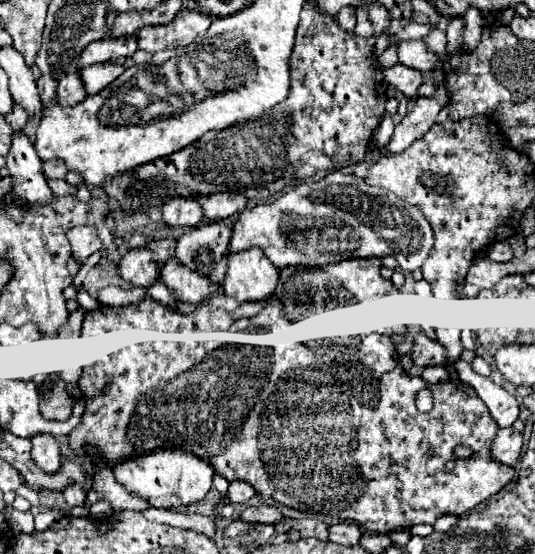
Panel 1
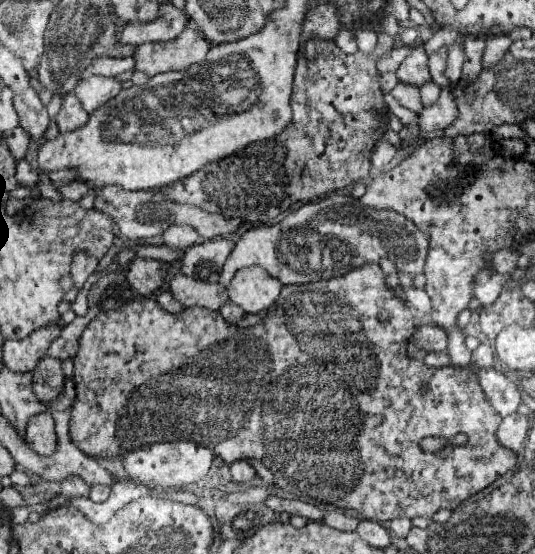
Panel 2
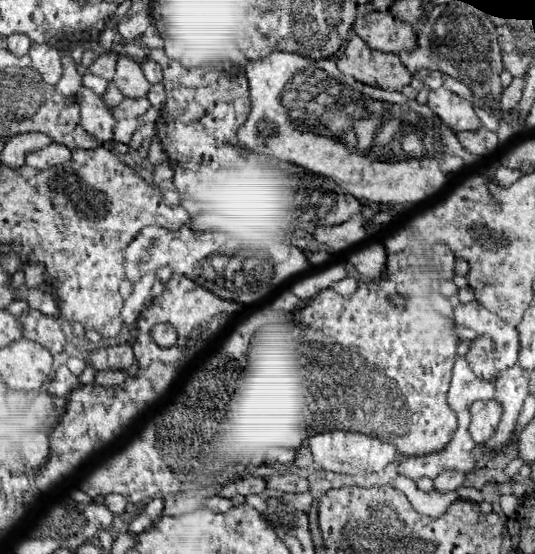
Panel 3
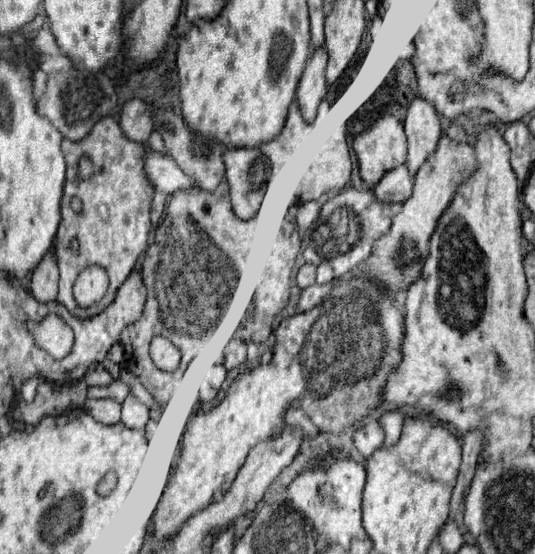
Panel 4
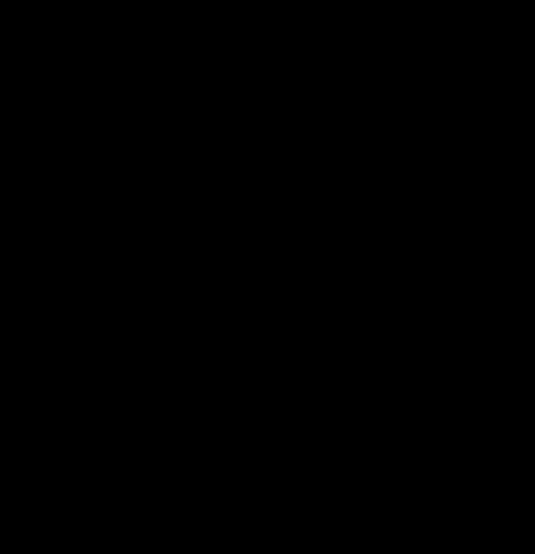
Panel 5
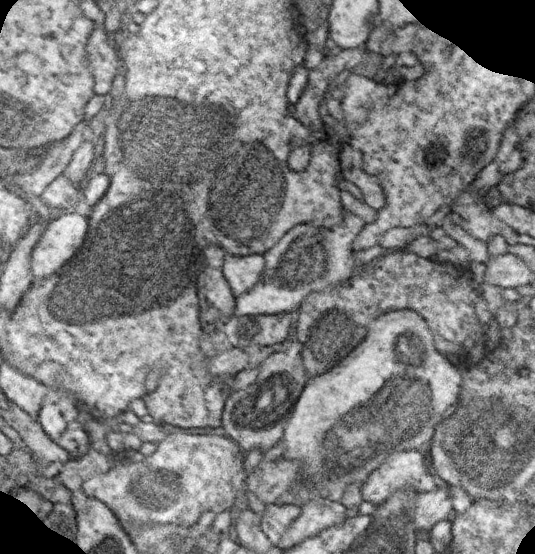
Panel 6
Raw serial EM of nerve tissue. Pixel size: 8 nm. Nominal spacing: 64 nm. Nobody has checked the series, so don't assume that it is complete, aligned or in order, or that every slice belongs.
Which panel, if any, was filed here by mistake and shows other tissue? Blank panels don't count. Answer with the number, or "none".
4

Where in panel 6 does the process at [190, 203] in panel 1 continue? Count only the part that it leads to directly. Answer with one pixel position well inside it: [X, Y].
[242, 380]

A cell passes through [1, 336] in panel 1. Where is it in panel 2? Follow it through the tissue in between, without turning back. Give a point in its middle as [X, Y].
[22, 356]

